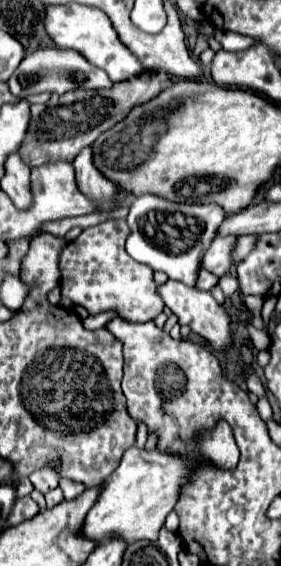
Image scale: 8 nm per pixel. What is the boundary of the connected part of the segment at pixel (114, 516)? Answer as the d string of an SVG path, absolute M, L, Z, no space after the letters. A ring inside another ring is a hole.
M136 446L126 450L118 468L102 486L96 504L88 510L80 534L98 544L110 538L122 538L128 544L134 540L156 540L178 500L180 486L192 472L192 464L190 456L162 454L158 448L152 452L138 450Z

